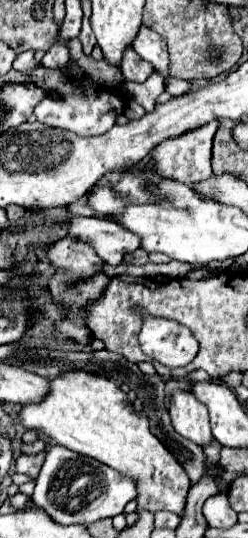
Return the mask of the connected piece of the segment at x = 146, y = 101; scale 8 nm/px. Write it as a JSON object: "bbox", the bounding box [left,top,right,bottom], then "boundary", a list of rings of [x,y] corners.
{"bbox":[125,70,163,114],"boundary":[[[155,70],[143,84],[127,82],[125,88],[129,90],[131,98],[135,102],[139,102],[145,108],[145,112],[149,114],[149,112],[153,112],[157,98],[163,94],[163,76],[159,76],[159,72]]]}

